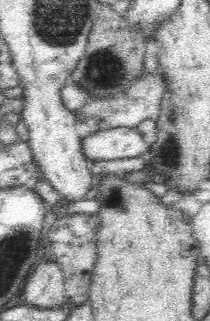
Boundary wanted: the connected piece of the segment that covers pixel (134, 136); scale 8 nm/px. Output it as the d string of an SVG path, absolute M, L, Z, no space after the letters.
M137 126L109 127L84 135L84 155L90 164L97 161L114 161L134 158L150 152L152 145L144 140Z

